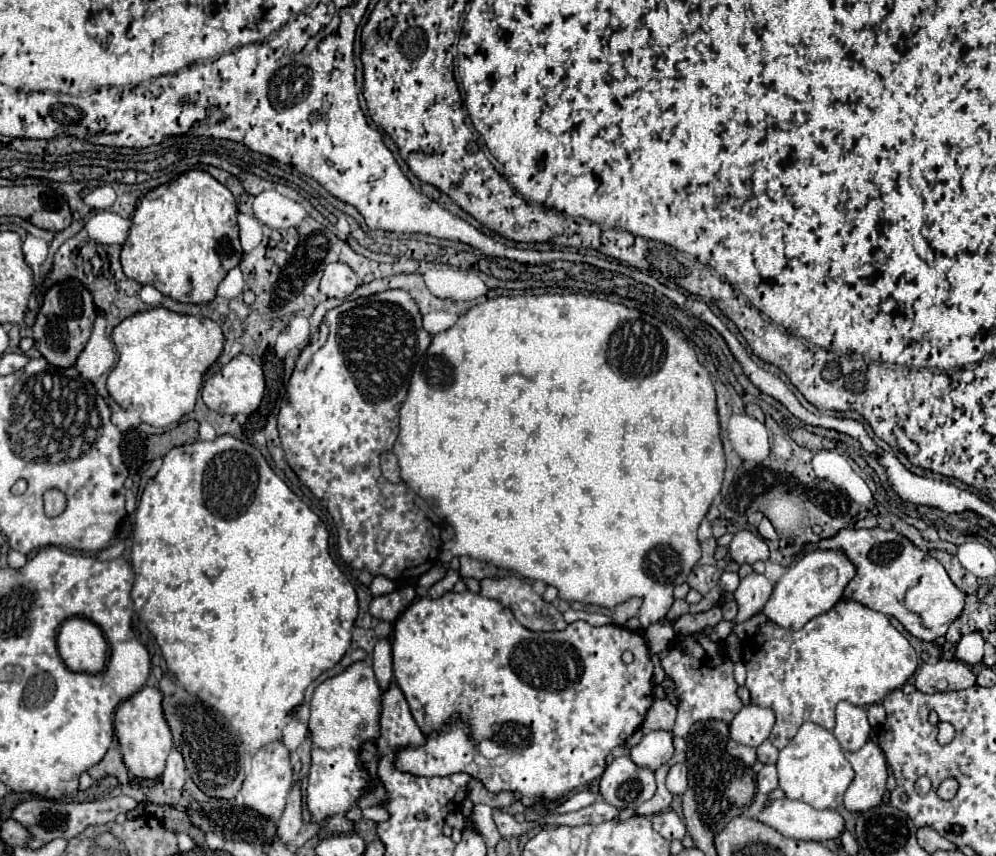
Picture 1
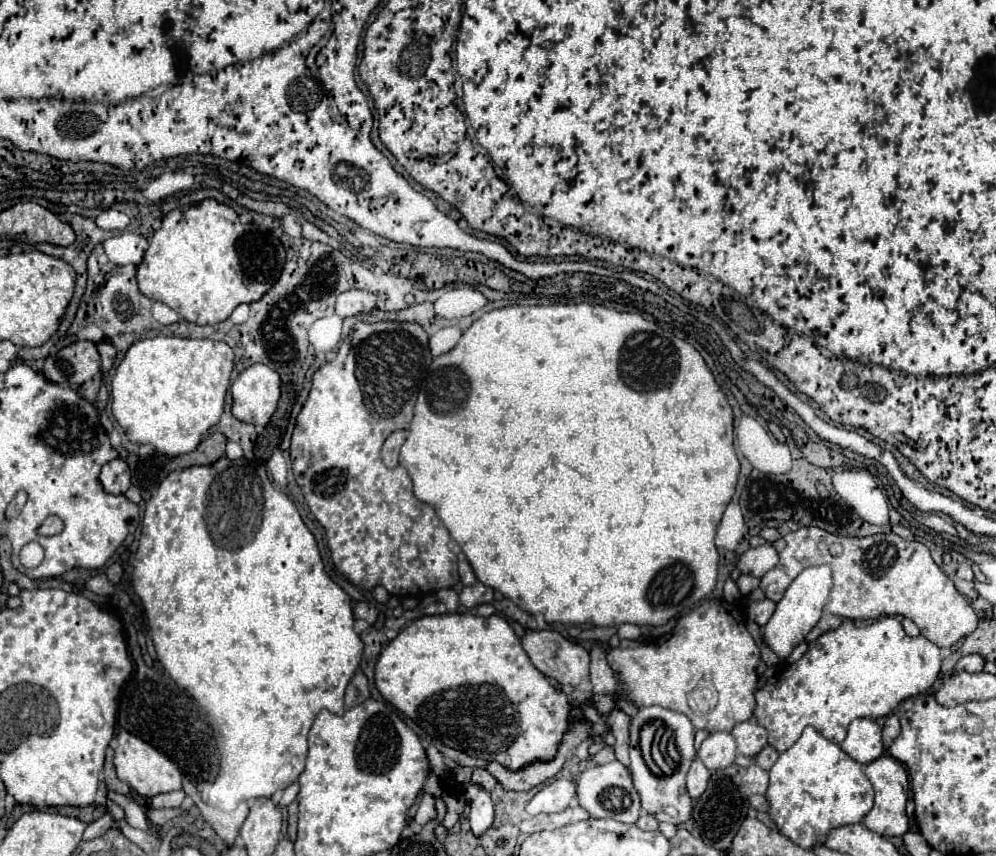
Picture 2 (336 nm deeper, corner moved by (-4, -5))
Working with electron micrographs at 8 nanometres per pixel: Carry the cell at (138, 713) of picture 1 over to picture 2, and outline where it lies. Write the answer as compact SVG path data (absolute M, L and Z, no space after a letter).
M126 729L118 731L116 741L118 741L118 747L116 747L116 755L114 755L114 767L116 767L118 779L128 783L136 793L140 793L144 797L154 797L158 793L182 789L178 765L174 761L170 761L166 755L158 753L158 749L154 749L152 745L148 745L140 737L128 733Z

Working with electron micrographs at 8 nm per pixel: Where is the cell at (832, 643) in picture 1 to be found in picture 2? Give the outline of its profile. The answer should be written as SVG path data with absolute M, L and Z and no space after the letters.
M884 617L866 627L856 627L854 621L846 619L838 629L822 633L816 641L808 645L808 649L816 649L816 655L810 651L802 655L796 663L786 667L778 677L766 681L764 687L756 689L756 707L754 719L768 731L768 743L778 751L790 749L802 735L806 725L812 725L820 735L834 743L842 743L846 737L846 729L850 721L858 717L883 718L906 697L914 697L930 689L940 673L940 649L930 643L926 637L908 637L902 629L902 623L894 617Z

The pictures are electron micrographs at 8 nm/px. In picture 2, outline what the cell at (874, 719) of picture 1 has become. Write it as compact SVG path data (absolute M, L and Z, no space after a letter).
M888 715L886 717L886 723L882 727L882 741L884 741L884 747L888 749L890 743L898 737L900 733L900 723L898 723L898 717L896 715Z

